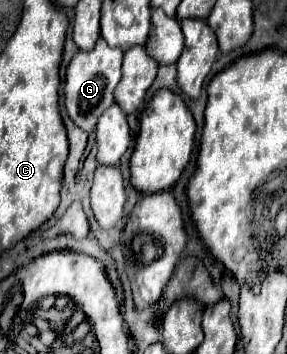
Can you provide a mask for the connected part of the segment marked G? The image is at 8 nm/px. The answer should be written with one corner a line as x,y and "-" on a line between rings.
99,39
93,51
79,51
65,73
65,109
73,123
81,127
83,131
91,133
97,125
99,115
111,107
113,101
113,89
121,79
121,59
123,51
117,47
109,47
105,39

